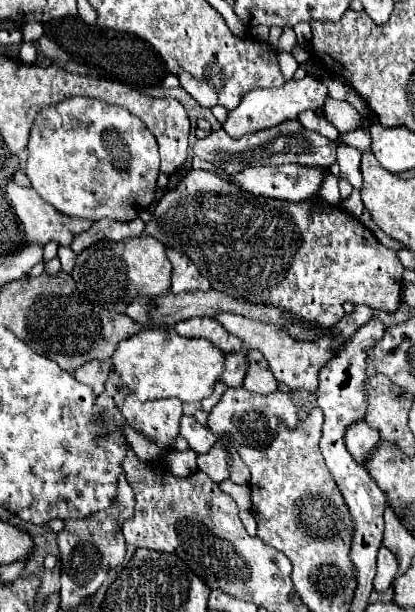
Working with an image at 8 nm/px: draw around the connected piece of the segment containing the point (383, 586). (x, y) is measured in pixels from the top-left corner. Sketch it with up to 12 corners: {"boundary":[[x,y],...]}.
{"boundary":[[380,547],[374,591],[384,593],[392,585],[396,557]]}

